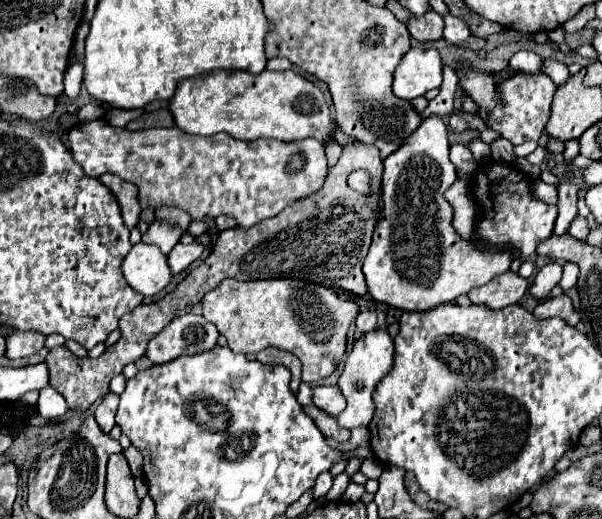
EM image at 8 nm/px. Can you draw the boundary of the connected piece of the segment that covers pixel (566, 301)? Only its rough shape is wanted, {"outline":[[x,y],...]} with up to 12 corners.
{"outline":[[568,295],[550,297],[534,311],[536,319],[558,317],[568,325],[580,321]]}

